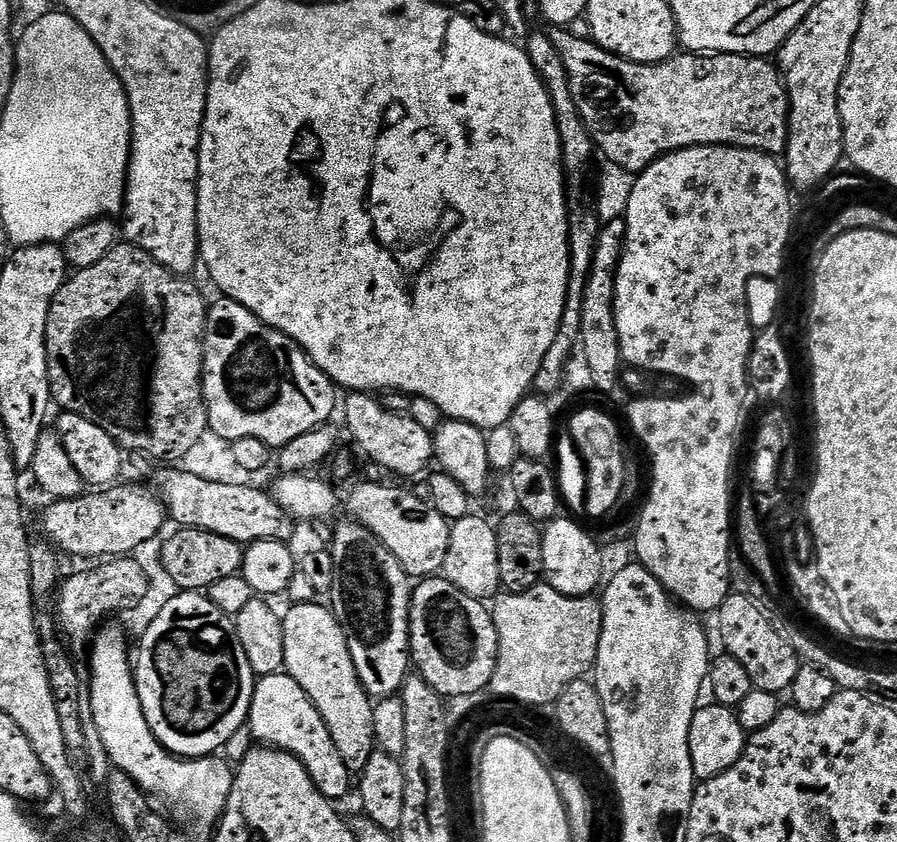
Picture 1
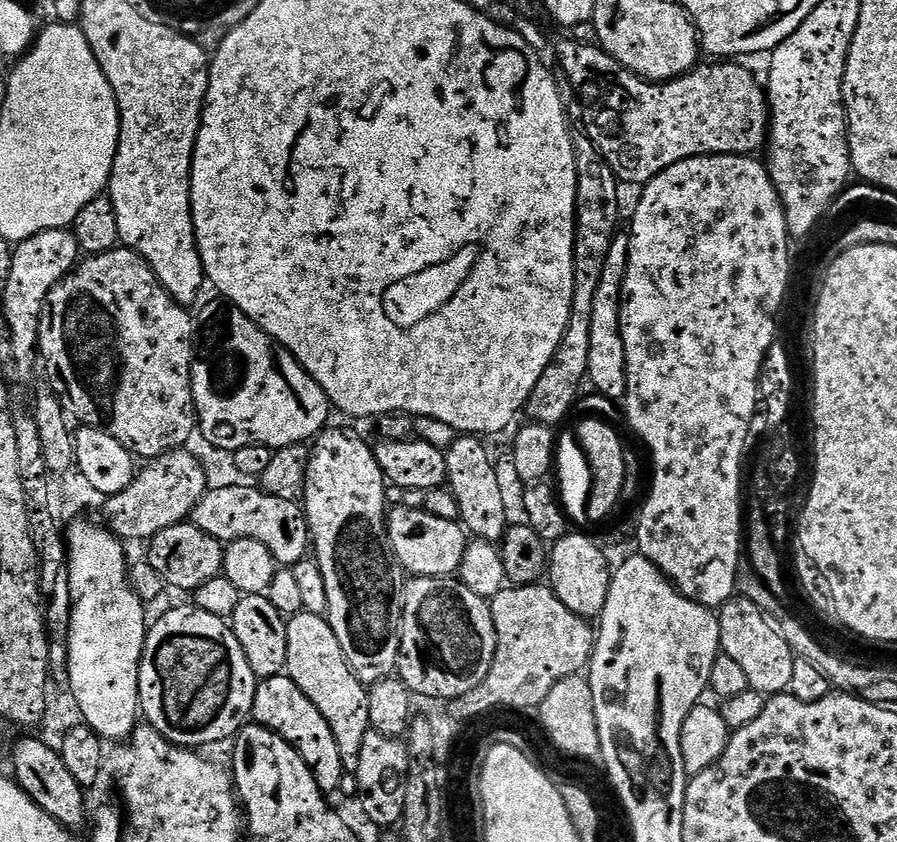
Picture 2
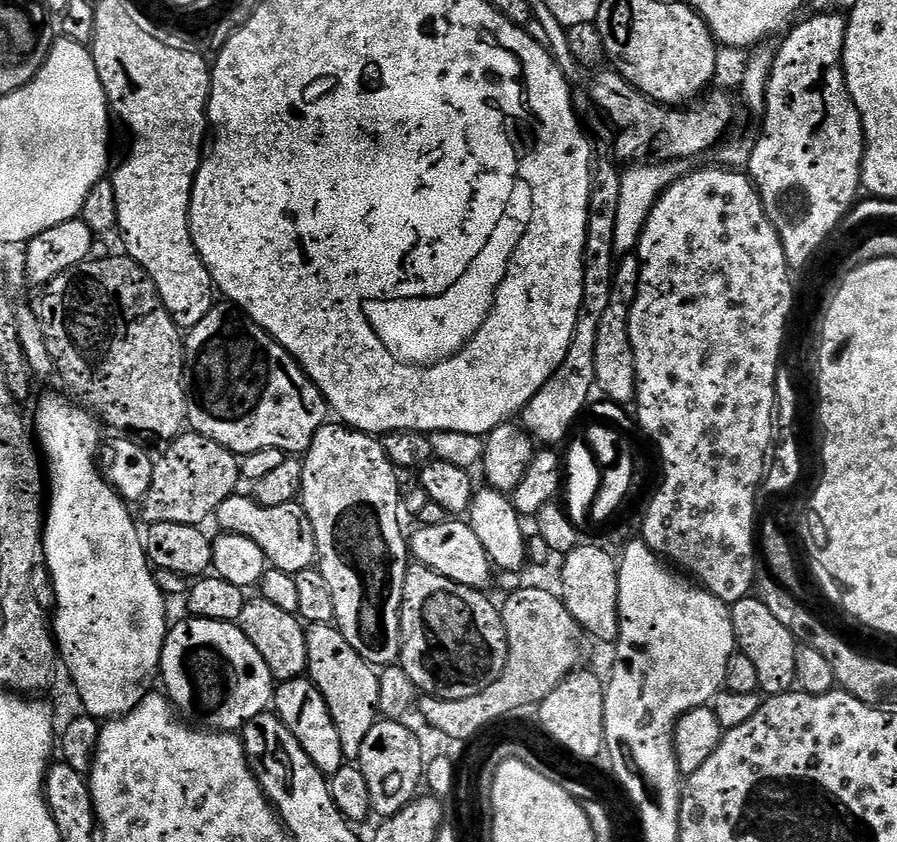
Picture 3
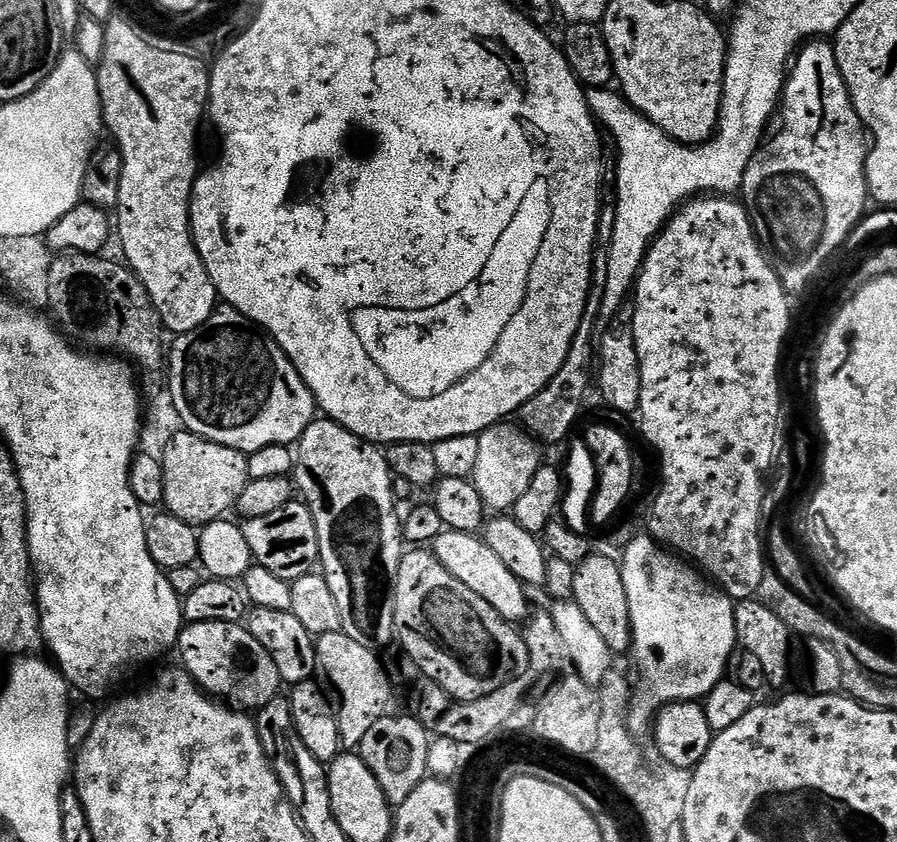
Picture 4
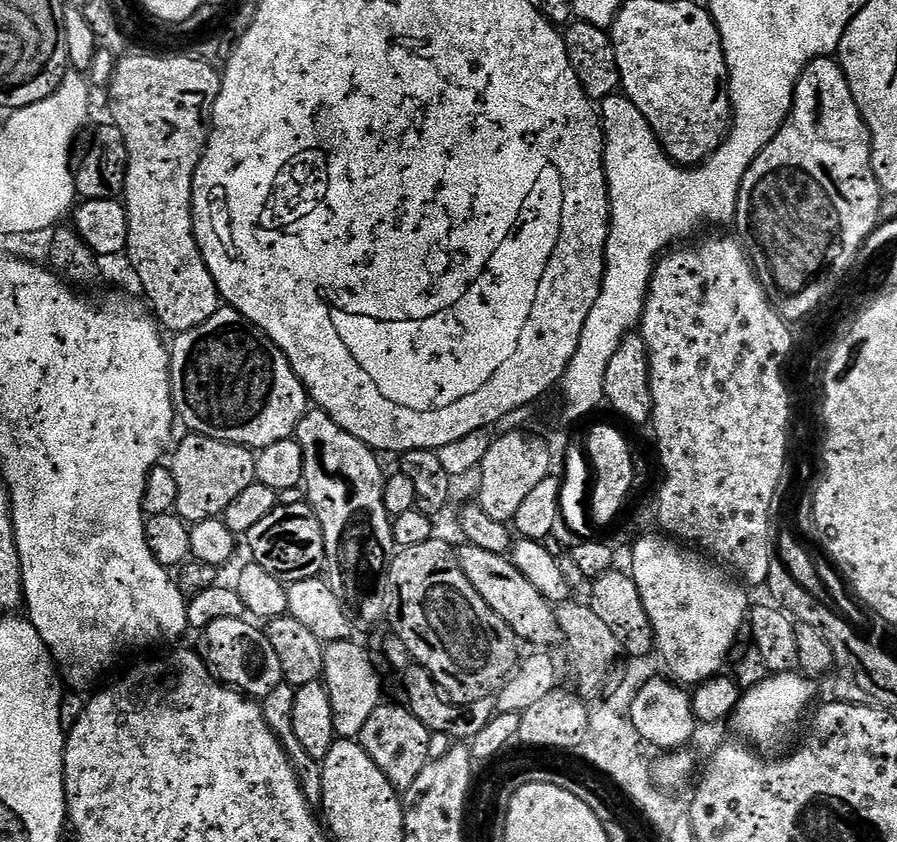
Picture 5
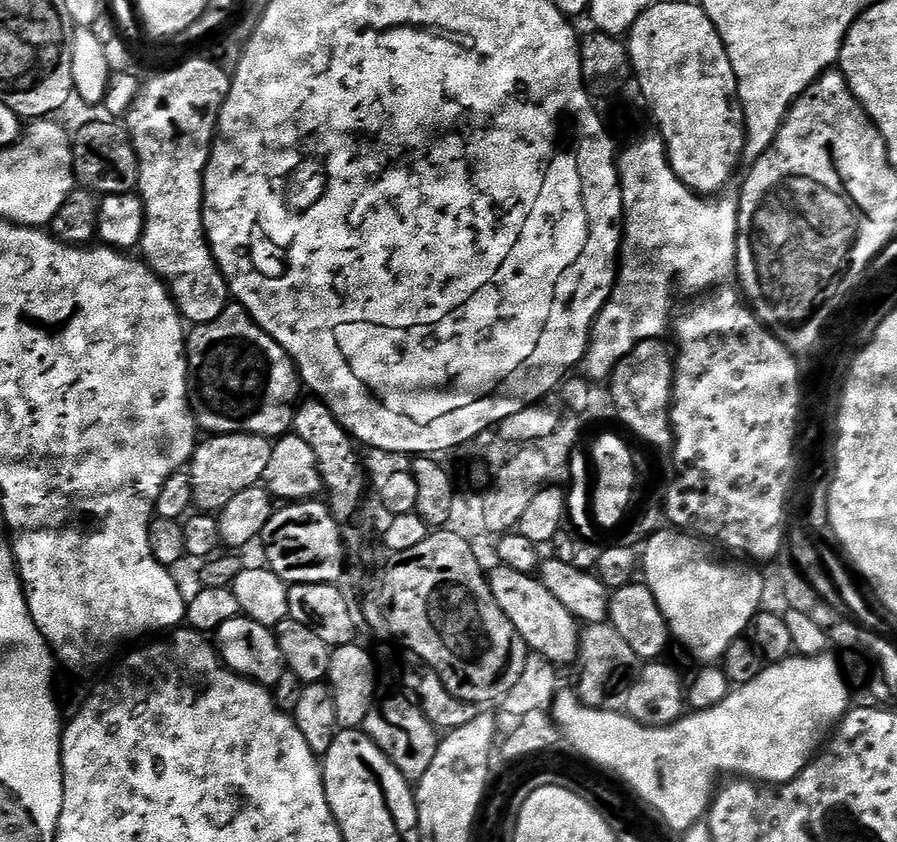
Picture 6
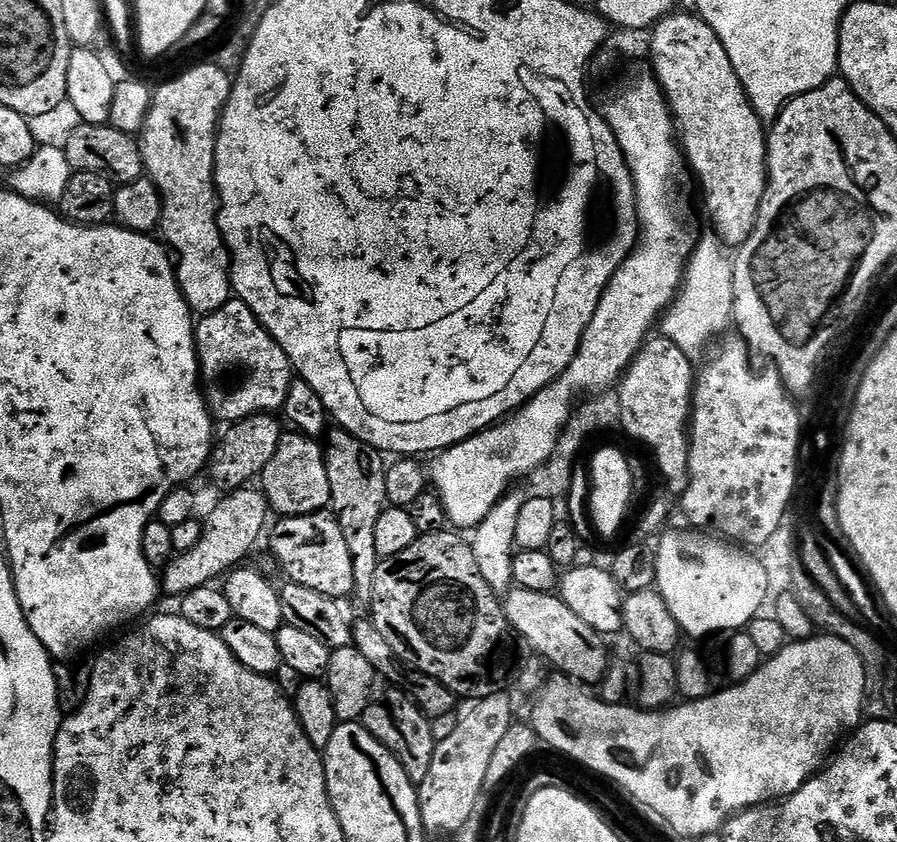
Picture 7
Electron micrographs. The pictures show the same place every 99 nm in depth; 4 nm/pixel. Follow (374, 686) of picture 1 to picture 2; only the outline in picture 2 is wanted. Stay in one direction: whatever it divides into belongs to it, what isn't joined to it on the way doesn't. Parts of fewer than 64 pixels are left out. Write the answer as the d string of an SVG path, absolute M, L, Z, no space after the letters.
M325 427L311 445L302 507L312 532L314 559L326 582L328 625L334 630L334 638L338 638L338 646L342 646L342 654L346 654L352 673L361 684L371 686L379 680L389 679L400 663L406 573L392 552L392 543L388 541L389 509L384 508L386 481L376 461L373 445L368 445L352 432L332 427Z

